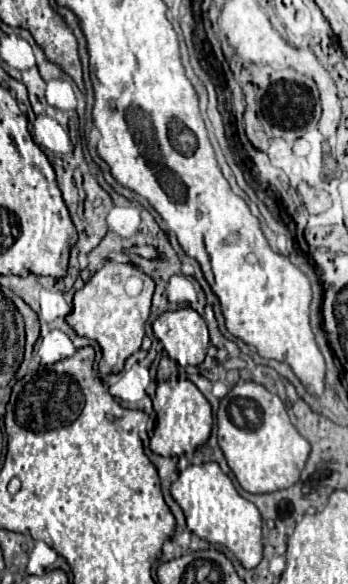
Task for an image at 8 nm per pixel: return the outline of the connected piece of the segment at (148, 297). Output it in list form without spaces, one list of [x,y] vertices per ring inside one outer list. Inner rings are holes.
[[[106,262],[88,282],[82,290],[74,294],[74,308],[66,316],[66,322],[74,328],[78,336],[94,338],[102,348],[102,362],[100,368],[104,372],[116,374],[124,368],[124,362],[128,356],[140,350],[140,344],[144,338],[144,326],[150,316],[154,296],[154,280],[146,274],[142,274],[138,268],[130,264],[118,264],[118,262]],[[130,276],[136,276],[142,280],[142,290],[138,294],[128,294],[124,288],[124,280]]]

